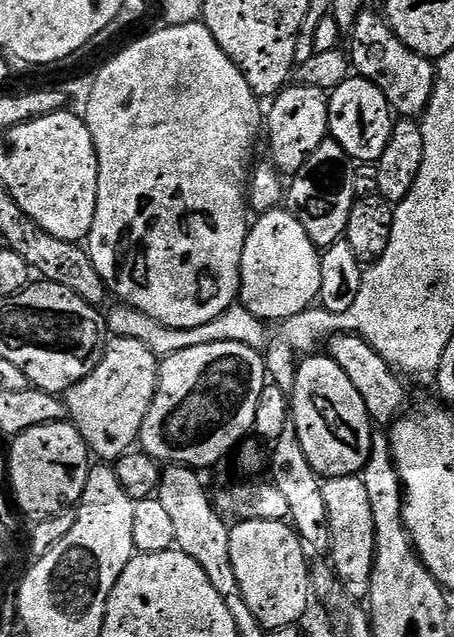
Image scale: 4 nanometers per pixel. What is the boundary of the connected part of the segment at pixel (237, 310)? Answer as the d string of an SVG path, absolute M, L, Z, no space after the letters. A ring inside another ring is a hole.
M118 302L116 306L107 311L110 332L118 339L142 339L159 357L174 355L183 349L195 349L195 345L211 345L215 341L246 343L248 347L258 349L264 348L267 343L266 324L249 312L249 308L244 305L231 306L223 313L219 313L215 321L207 321L207 325L195 325L195 329L171 329L155 321L155 317L147 317L147 313L127 303Z

